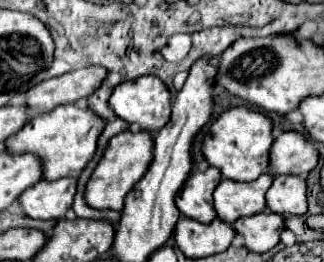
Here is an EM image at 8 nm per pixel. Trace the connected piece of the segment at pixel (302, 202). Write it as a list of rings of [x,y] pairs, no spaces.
[[[279,175],[267,191],[267,207],[283,217],[307,213],[307,185],[297,175]]]

